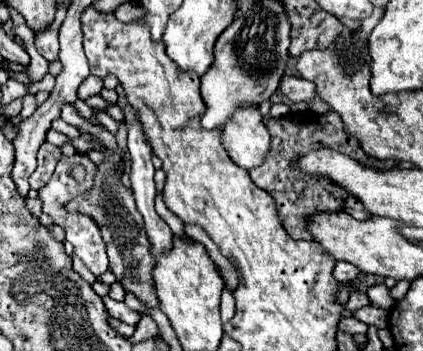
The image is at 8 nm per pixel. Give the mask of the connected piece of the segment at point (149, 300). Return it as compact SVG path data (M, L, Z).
M105 146L99 148L109 160L105 164L97 166L97 174L95 174L95 186L87 196L79 196L75 200L71 200L65 208L69 212L77 210L83 214L89 214L97 226L101 228L101 236L107 244L107 256L109 256L109 266L111 272L117 276L117 282L121 282L125 286L125 290L133 292L139 300L145 302L147 308L153 308L159 304L157 296L155 296L155 288L151 284L151 254L149 254L149 240L141 222L141 214L135 208L135 200L131 196L131 192L121 184L121 172L117 172L117 162L121 162L121 158L115 152L109 152Z

